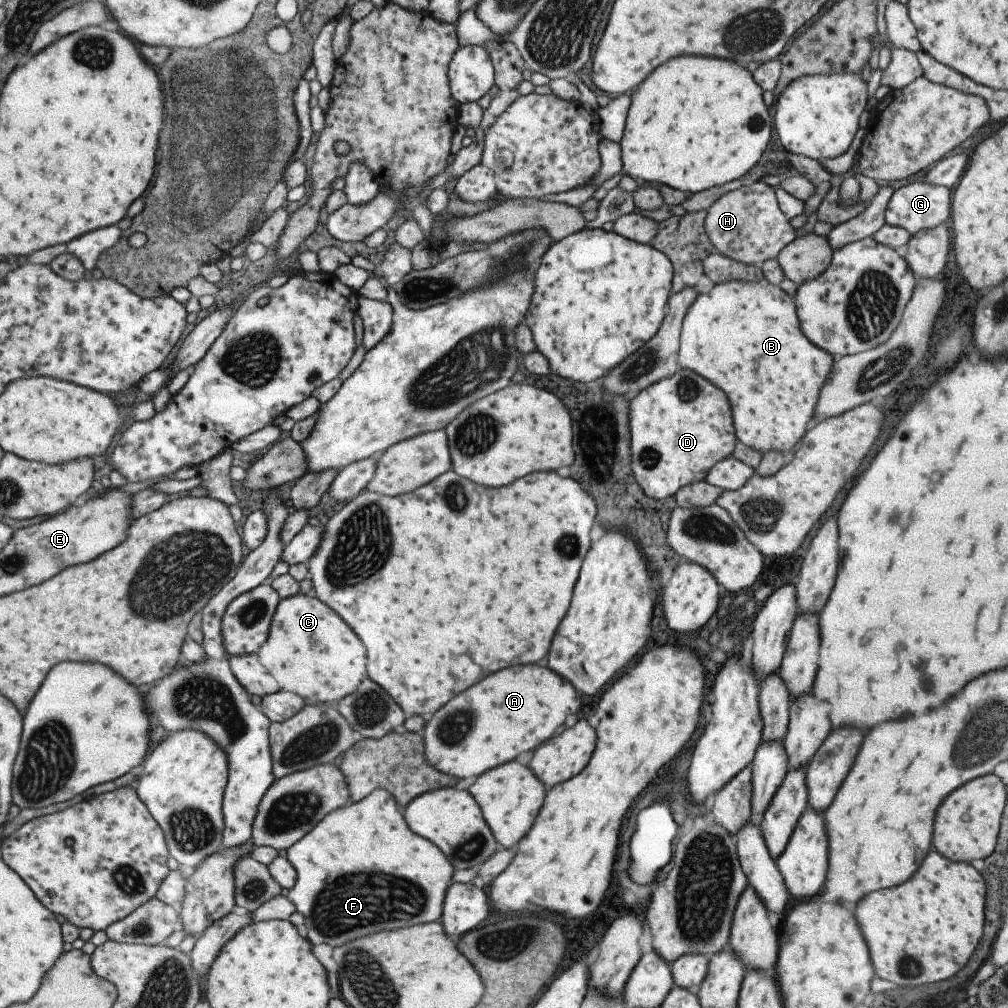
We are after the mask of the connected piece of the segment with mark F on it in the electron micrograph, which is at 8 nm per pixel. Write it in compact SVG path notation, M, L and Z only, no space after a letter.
M383 789L372 790L365 798L355 802L347 802L341 808L328 812L305 836L286 848L284 855L295 869L296 879L293 886L288 890L286 897L293 903L295 911L304 918L307 928L307 940L313 944L329 944L329 946L339 946L347 940L353 940L357 936L373 934L379 930L393 930L393 928L405 928L413 925L432 923L440 920L442 911L442 900L451 883L451 875L454 868L447 860L447 857L429 840L417 836L411 832L405 824L402 811L395 802L395 799Z

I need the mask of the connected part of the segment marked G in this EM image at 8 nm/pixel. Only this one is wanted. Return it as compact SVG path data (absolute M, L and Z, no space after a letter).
M911 182L897 187L887 201L884 210L884 222L891 226L904 228L910 235L917 231L936 227L950 216L950 192L943 185L928 182Z

